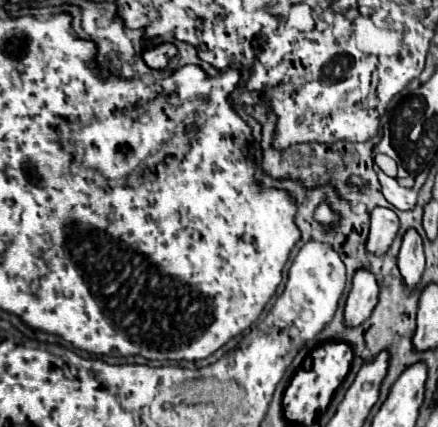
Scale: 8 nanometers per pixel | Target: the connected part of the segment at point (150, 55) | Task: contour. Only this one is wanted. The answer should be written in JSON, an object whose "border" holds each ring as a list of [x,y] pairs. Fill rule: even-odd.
{"border":[[[160,44],[160,46],[154,46],[150,50],[146,50],[142,54],[144,62],[154,68],[154,70],[164,70],[168,66],[168,62],[178,54],[176,46],[174,44]]]}

